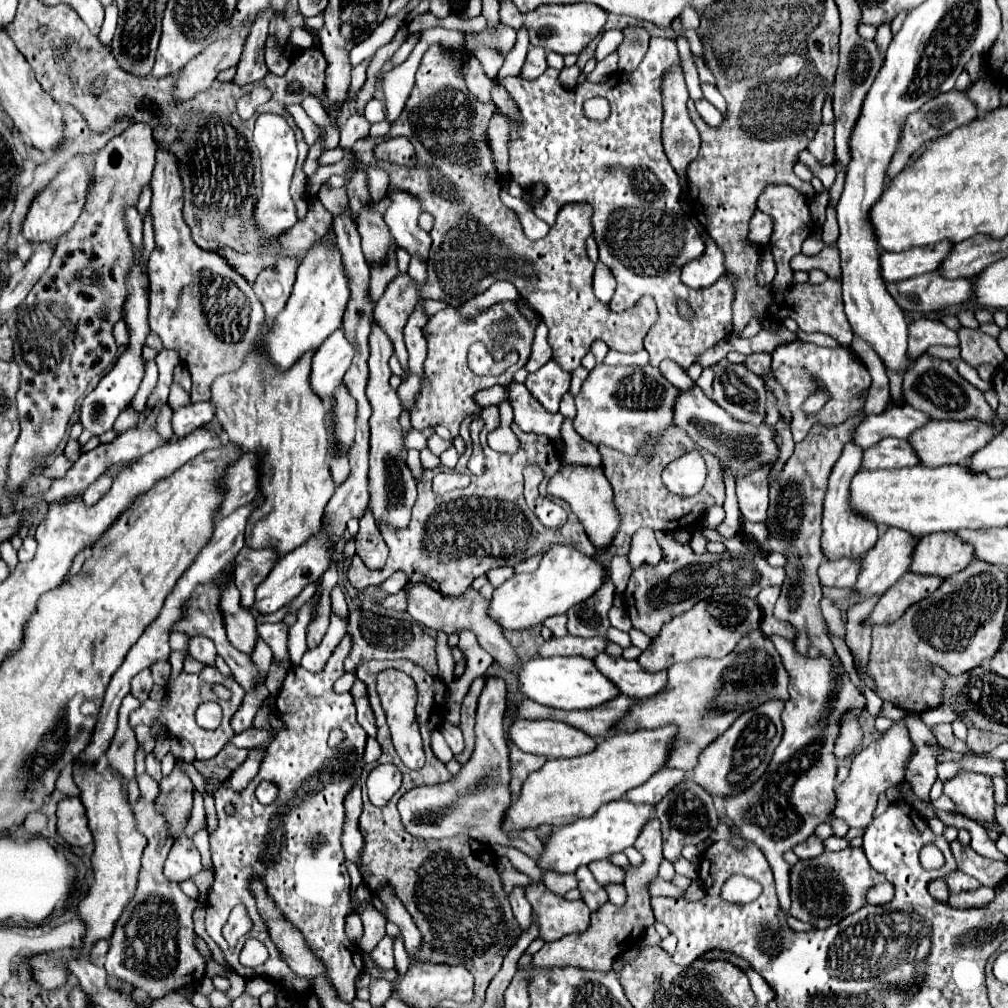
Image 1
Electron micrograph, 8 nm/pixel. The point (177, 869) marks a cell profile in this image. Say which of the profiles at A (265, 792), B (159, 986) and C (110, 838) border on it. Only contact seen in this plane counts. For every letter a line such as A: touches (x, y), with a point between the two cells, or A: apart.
A: apart
B: touches (163, 866)
C: apart

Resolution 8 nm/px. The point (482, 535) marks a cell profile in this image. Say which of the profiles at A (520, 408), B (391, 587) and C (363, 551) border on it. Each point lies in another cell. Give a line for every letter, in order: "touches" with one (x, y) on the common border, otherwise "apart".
A: touches (531, 432)
B: touches (395, 572)
C: touches (386, 544)

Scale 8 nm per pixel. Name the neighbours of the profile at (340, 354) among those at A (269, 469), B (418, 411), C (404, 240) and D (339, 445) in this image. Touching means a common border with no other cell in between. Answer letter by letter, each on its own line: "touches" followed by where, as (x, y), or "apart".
A: touches (309, 383)
B: apart
C: apart
D: touches (336, 388)

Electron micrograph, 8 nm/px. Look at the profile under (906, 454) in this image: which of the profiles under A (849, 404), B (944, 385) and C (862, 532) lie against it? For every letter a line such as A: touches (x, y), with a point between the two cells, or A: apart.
A: apart
B: apart
C: touches (861, 459)

